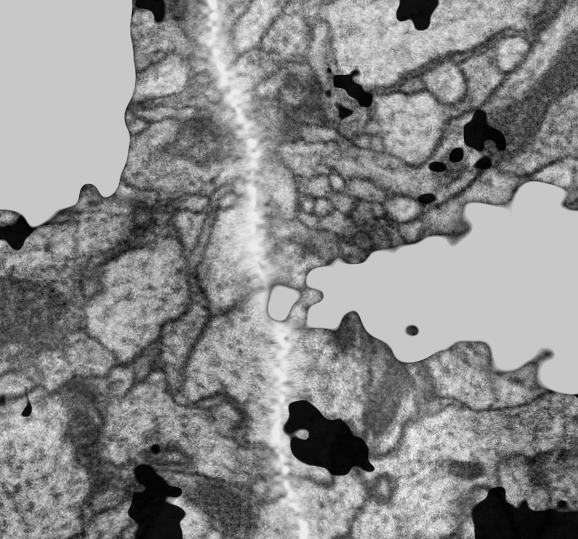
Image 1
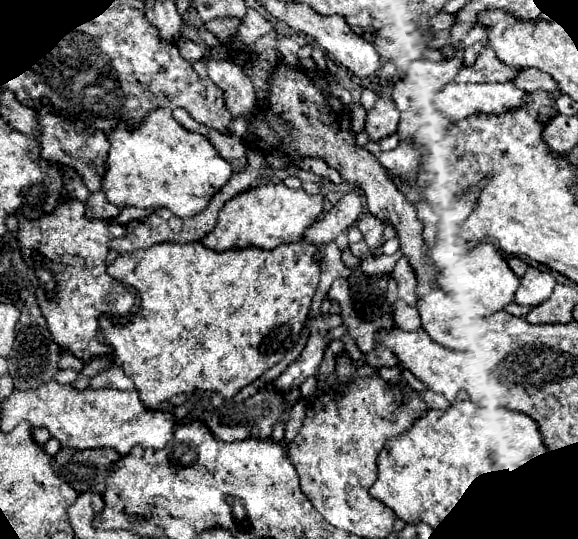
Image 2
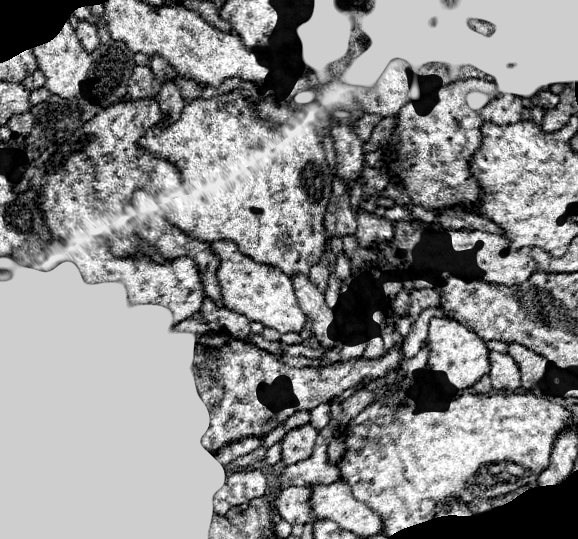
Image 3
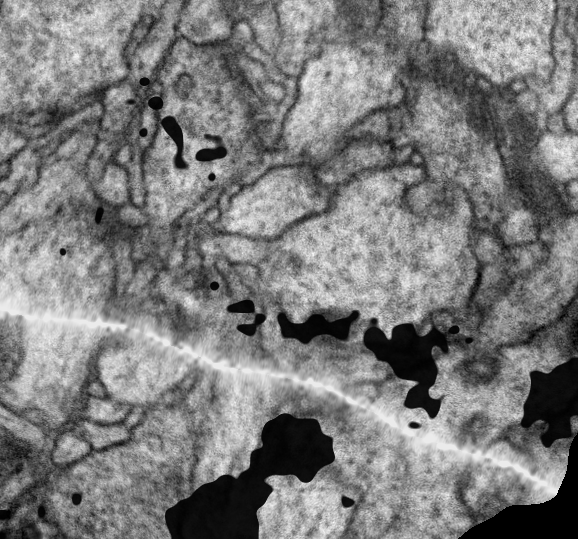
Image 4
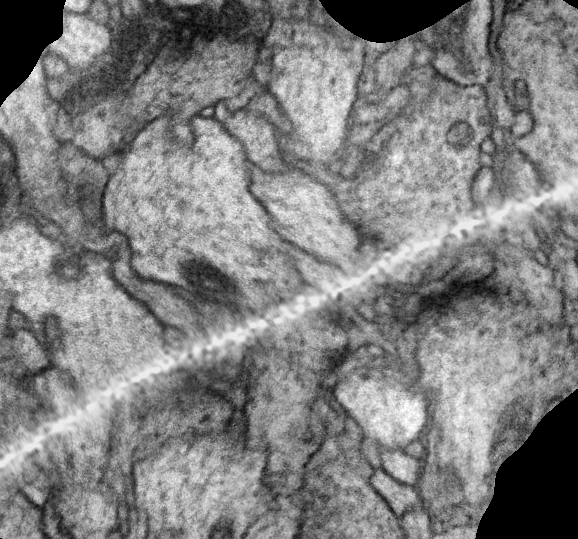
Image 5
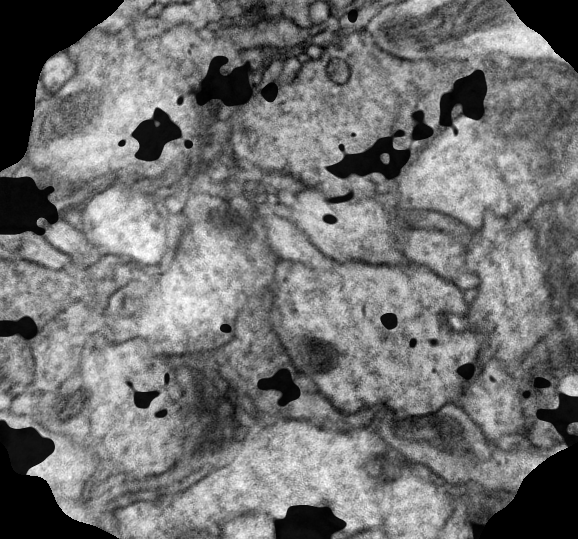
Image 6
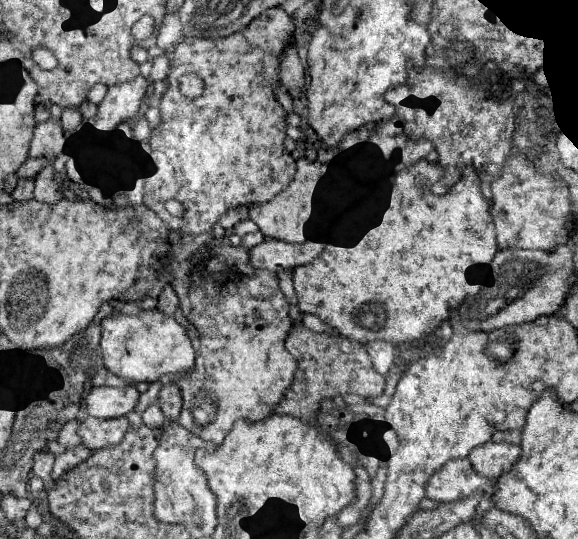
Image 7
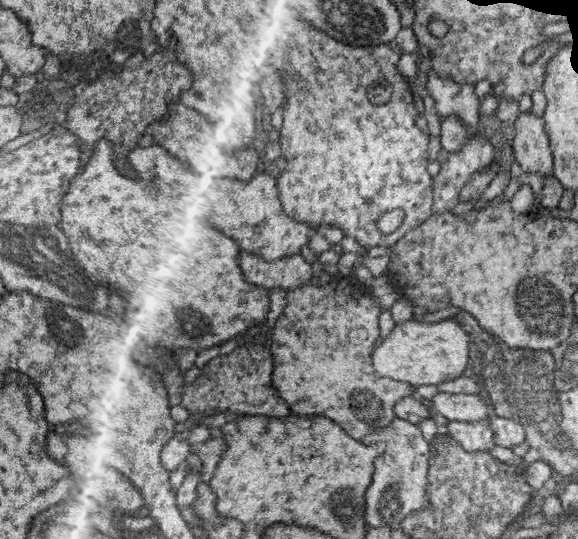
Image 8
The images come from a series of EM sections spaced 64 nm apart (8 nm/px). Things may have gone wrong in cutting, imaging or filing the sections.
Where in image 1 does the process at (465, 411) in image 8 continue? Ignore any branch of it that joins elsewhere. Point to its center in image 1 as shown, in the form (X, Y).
(446, 81)

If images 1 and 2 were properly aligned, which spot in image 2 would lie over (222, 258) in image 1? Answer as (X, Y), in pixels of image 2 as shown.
(250, 214)

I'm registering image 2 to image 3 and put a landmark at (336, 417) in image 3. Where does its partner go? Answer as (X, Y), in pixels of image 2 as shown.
(399, 153)

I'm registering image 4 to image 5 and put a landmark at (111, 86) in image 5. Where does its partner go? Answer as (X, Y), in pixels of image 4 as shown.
(522, 178)

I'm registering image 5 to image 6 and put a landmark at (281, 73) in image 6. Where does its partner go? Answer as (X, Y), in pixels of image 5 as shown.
(485, 193)

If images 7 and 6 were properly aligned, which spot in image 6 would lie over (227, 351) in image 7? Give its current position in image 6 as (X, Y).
(189, 279)

